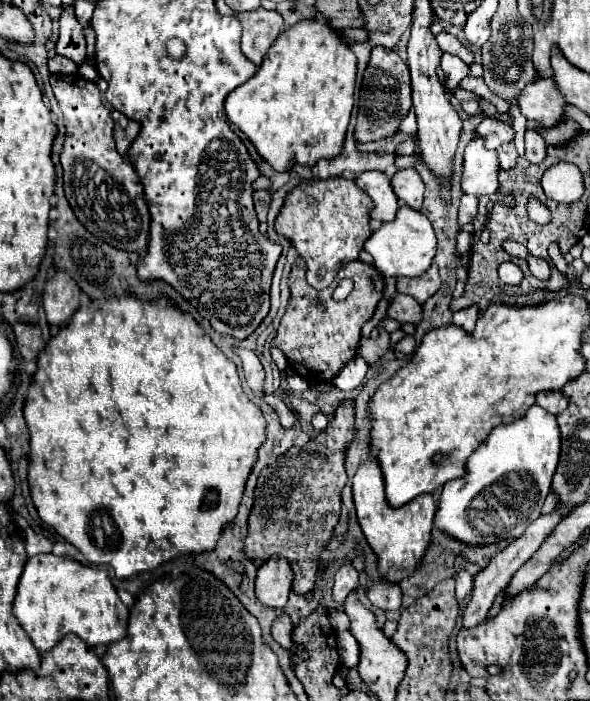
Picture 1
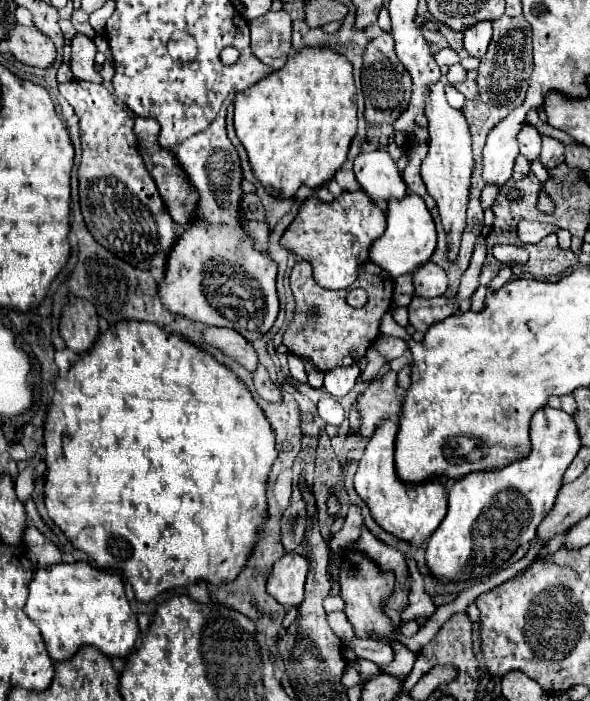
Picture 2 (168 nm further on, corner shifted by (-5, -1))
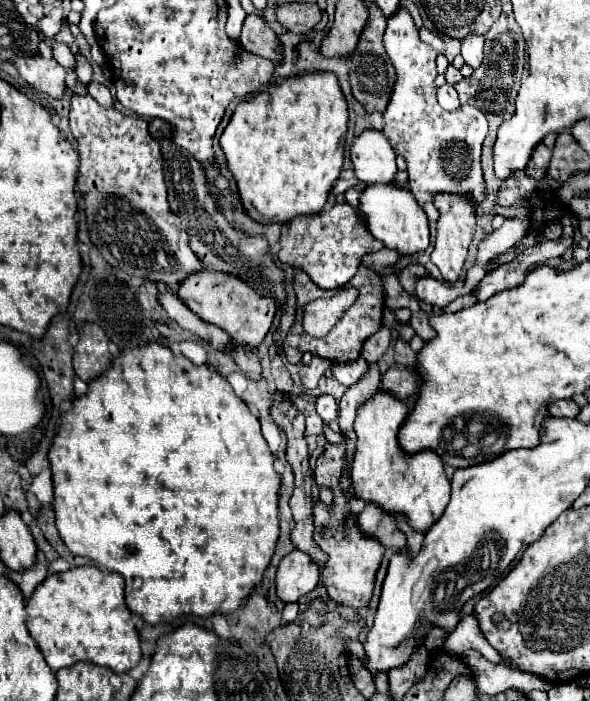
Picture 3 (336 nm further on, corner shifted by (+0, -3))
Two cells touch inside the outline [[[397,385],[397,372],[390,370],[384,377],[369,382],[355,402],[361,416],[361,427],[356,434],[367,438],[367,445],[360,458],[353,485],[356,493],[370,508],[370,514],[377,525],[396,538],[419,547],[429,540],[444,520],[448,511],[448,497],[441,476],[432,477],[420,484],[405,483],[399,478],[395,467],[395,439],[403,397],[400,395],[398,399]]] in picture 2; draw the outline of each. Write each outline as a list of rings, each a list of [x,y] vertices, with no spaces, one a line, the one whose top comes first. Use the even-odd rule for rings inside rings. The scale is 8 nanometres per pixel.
[[[390,370],[367,384],[356,400],[357,410],[361,416],[361,427],[356,434],[361,438],[370,438],[381,420],[385,418],[398,421],[401,417],[403,397],[397,387],[397,372]]]
[[[385,418],[367,438],[363,456],[354,477],[356,493],[370,508],[377,525],[396,538],[419,547],[429,540],[438,529],[448,511],[446,487],[441,476],[432,477],[420,484],[405,483],[399,478],[395,467],[395,439],[399,422]]]

